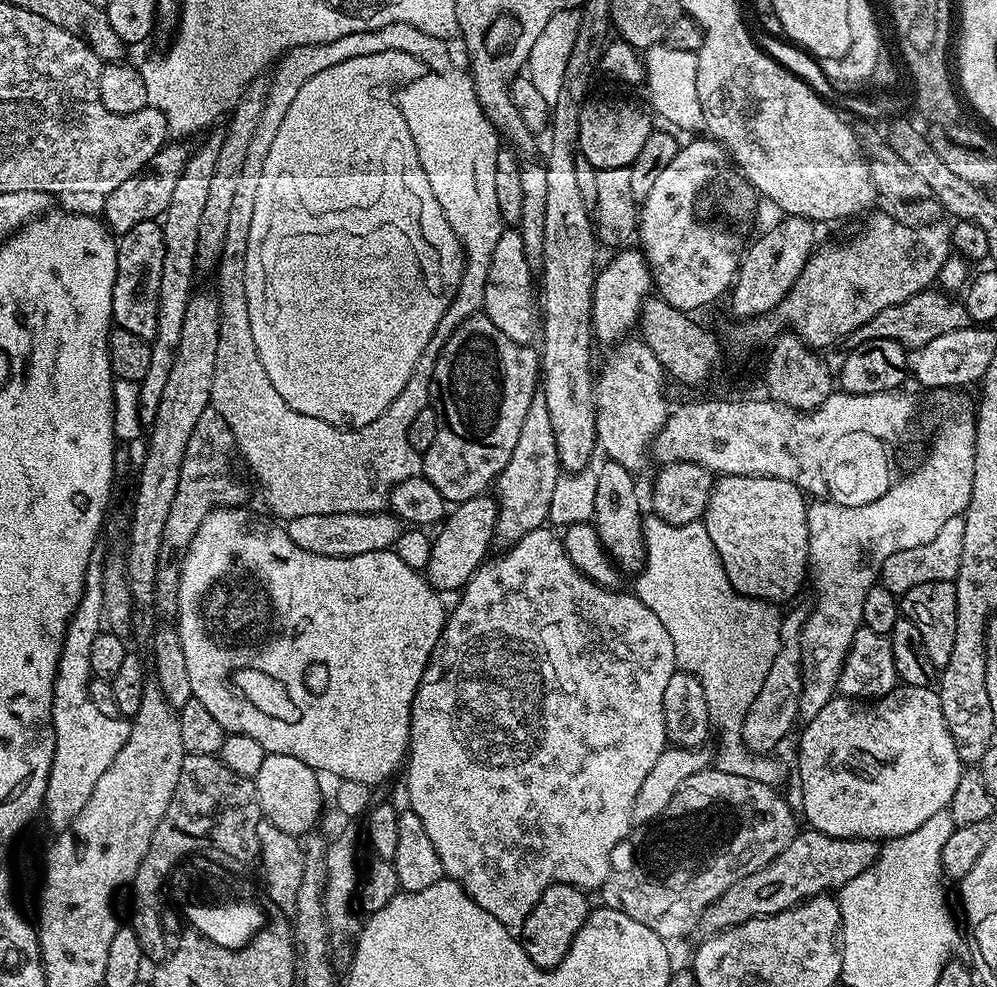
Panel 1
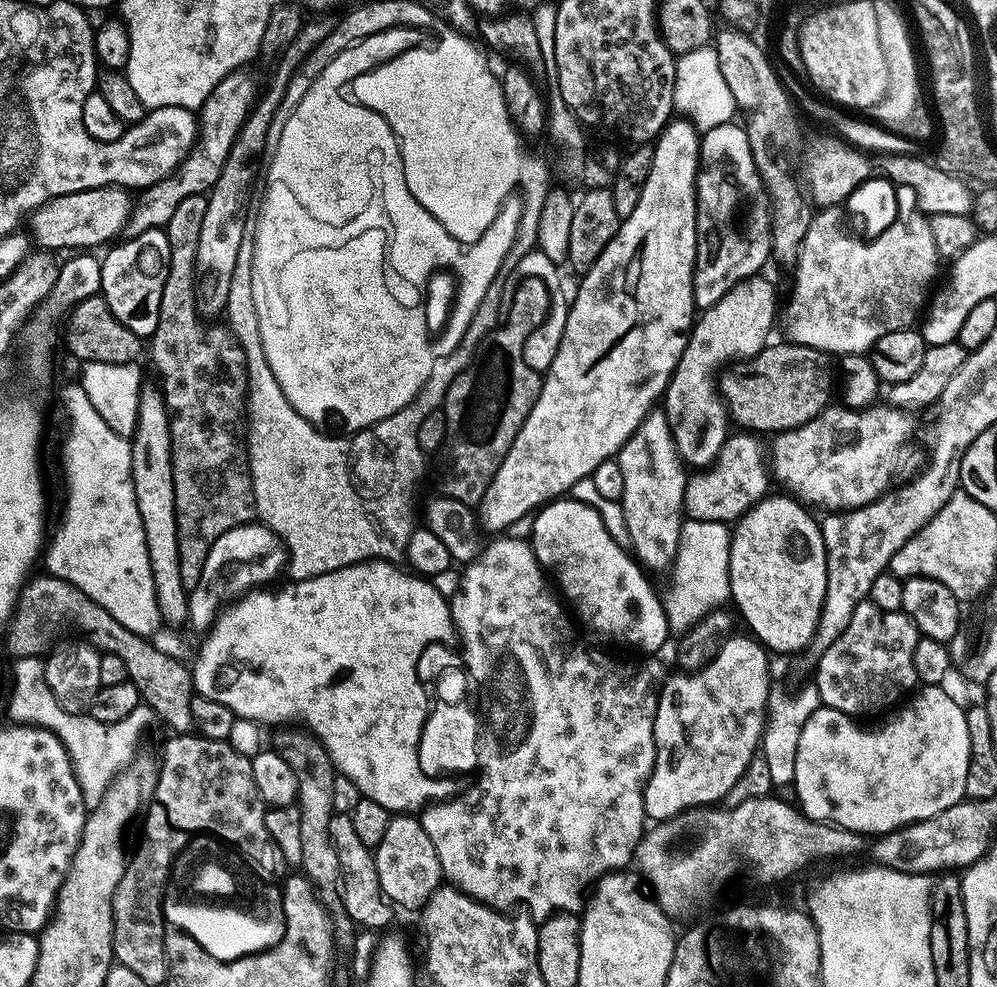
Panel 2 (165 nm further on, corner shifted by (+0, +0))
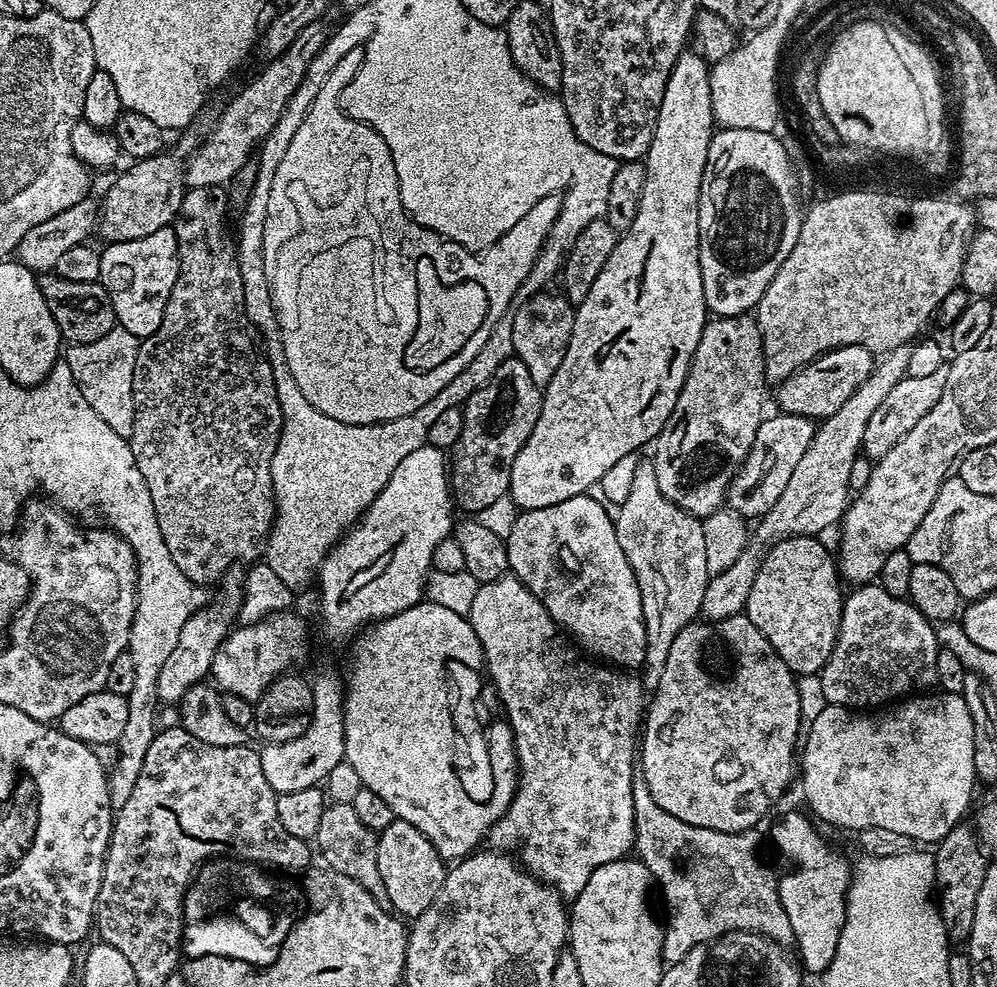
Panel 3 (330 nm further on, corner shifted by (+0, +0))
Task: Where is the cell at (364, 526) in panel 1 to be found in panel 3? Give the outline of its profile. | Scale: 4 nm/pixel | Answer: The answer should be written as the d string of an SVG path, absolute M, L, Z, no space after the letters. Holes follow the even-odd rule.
M228 574L223 577L222 585L224 584L224 593L222 593L221 596L213 602L213 604L211 601L211 603L209 603L203 610L197 610L197 612L195 612L193 616L188 619L188 621L186 622L186 626L182 626L182 634L178 634L178 646L174 646L174 651L170 653L170 658L166 658L166 662L162 662L162 670L158 670L158 682L156 683L156 698L161 705L175 705L180 699L182 699L182 697L184 697L185 694L187 694L187 692L189 692L189 690L191 690L191 688L193 688L194 685L201 683L201 681L203 681L205 677L207 677L209 673L211 673L212 663L214 662L214 654L222 646L222 642L226 639L226 637L228 637L228 633L230 631L230 625L228 625L228 623L231 622L232 616L234 620L234 613L237 611L237 609L239 609L242 603L241 577L238 578L232 575L233 574Z

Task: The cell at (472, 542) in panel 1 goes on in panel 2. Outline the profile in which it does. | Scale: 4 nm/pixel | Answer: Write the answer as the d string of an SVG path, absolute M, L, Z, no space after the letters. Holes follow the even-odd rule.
M683 118L669 120L667 126L660 131L652 148L652 165L650 174L646 174L646 186L642 186L642 198L638 198L638 206L634 206L634 214L623 217L620 221L620 229L610 238L610 246L598 254L598 262L590 266L588 272L579 277L580 285L576 288L576 297L570 300L568 317L566 318L566 330L562 330L562 342L558 342L558 354L554 354L554 362L550 362L548 371L543 373L540 393L534 402L534 410L522 422L522 430L518 430L518 438L514 438L514 446L510 446L510 454L502 458L502 466L498 466L498 474L486 486L486 494L482 494L478 505L478 524L485 533L504 534L509 531L511 524L516 524L520 519L531 517L533 513L559 500L575 486L579 480L584 480L595 473L602 462L613 459L619 453L620 448L632 436L641 421L648 416L655 404L663 397L668 388L670 378L682 358L682 350L686 350L688 333L692 331L694 313L697 311L694 302L694 286L692 275L696 265L696 174L700 167L700 138L701 133L693 127L691 121Z

